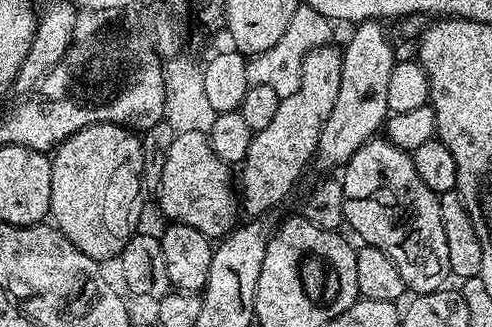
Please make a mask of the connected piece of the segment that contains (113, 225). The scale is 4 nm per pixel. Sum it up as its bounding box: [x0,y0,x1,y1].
[50,124,144,262]

